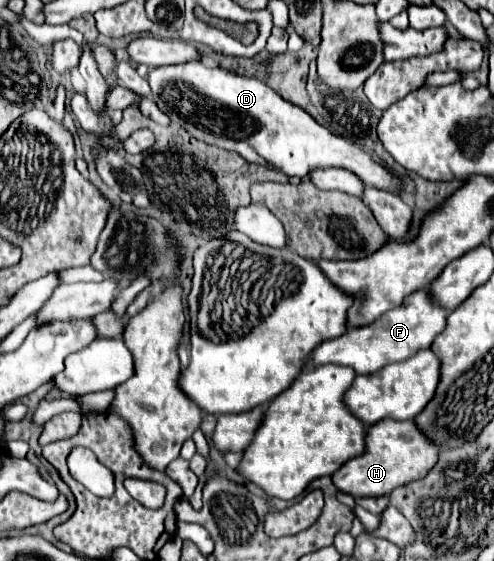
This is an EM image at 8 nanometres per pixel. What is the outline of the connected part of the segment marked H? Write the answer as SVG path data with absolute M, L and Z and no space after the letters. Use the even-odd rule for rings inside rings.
M383 419L367 429L365 453L349 459L335 475L333 483L339 491L345 491L353 497L381 497L389 495L395 487L403 487L423 475L439 461L439 447L427 443L415 421L395 421Z

